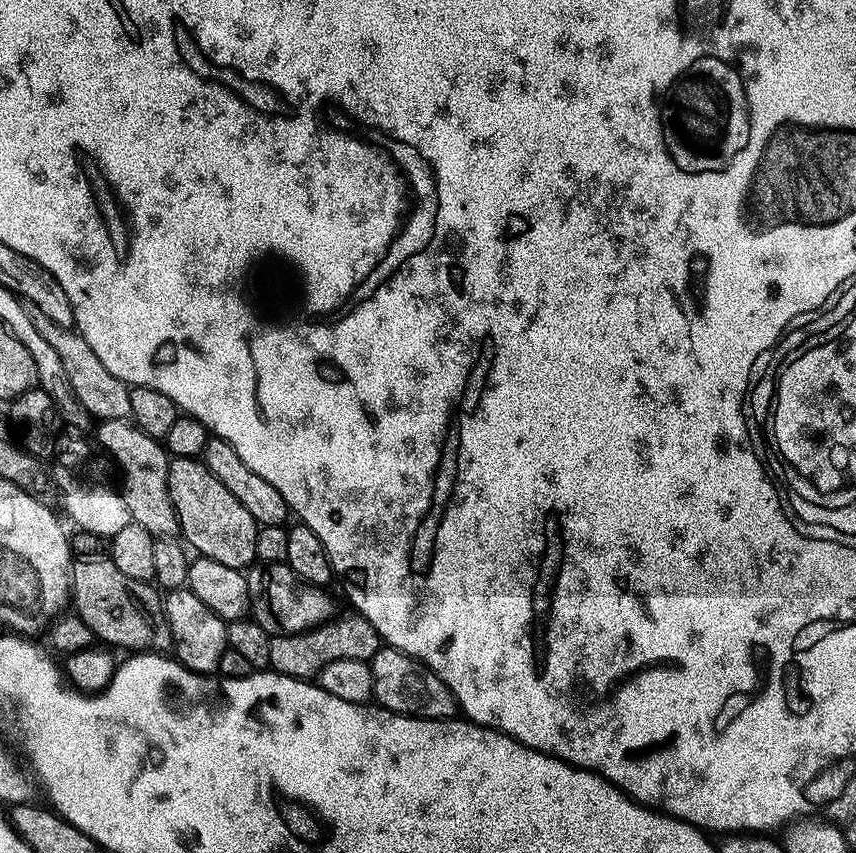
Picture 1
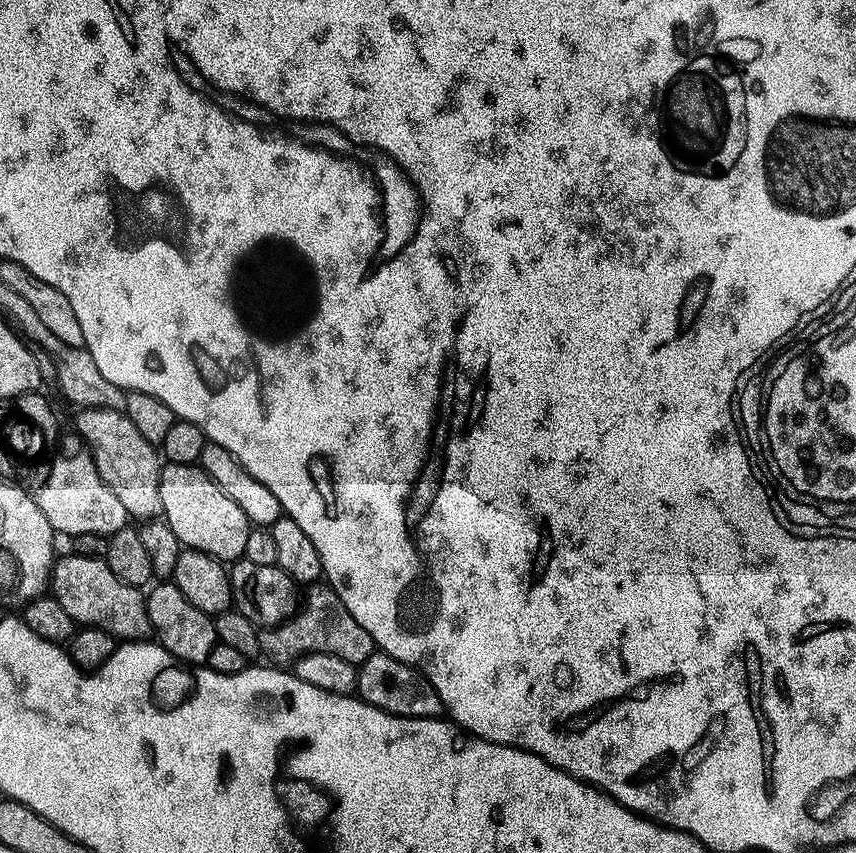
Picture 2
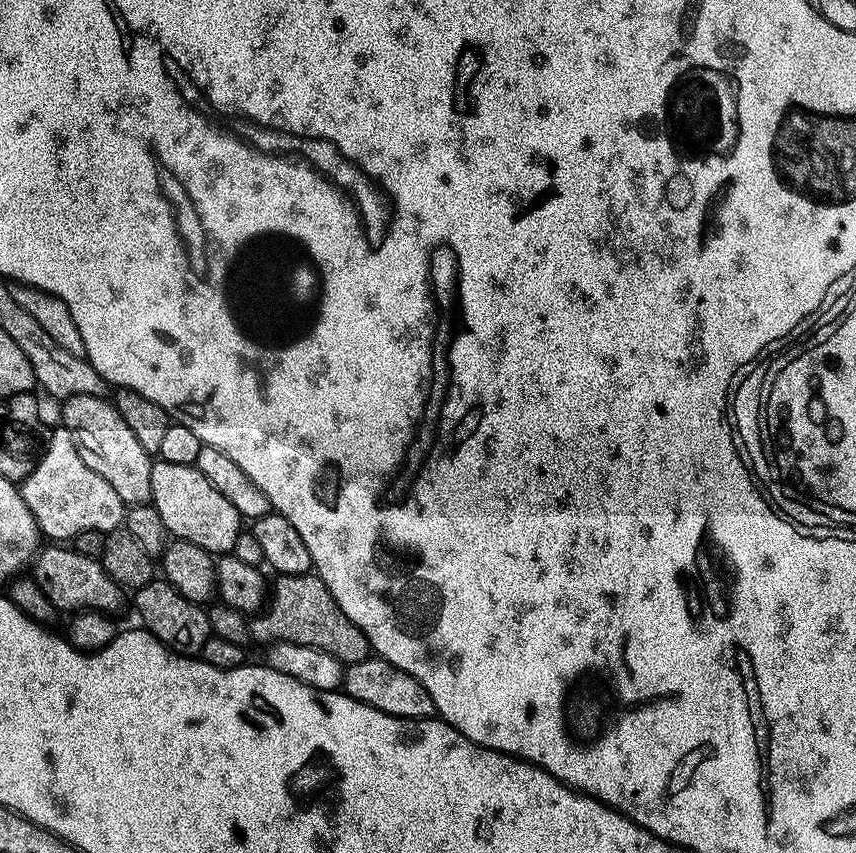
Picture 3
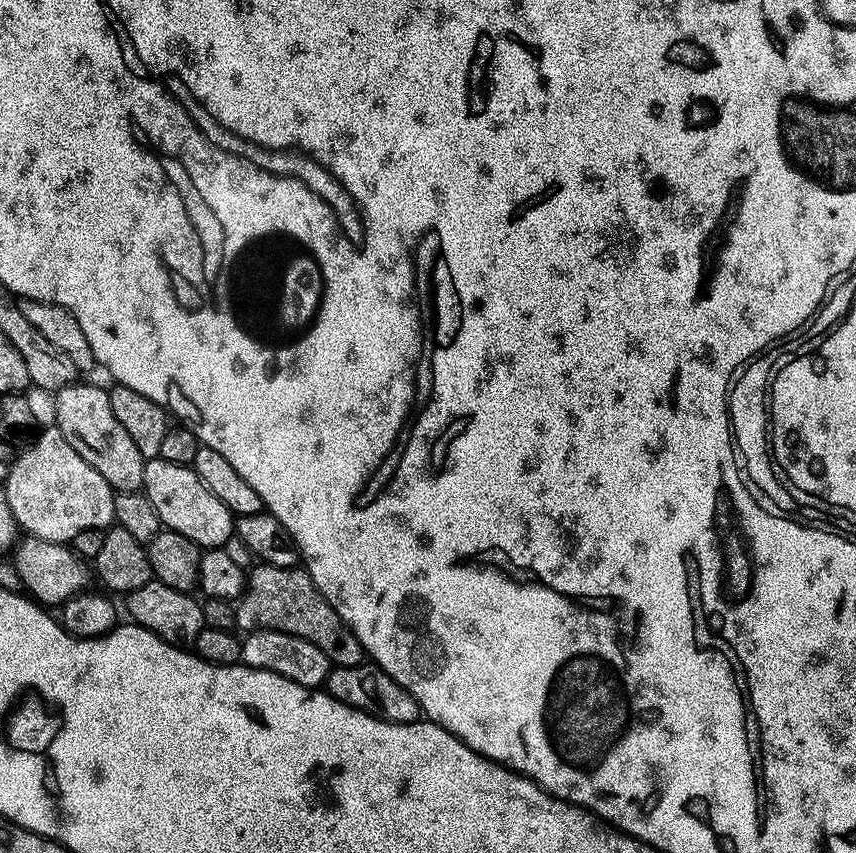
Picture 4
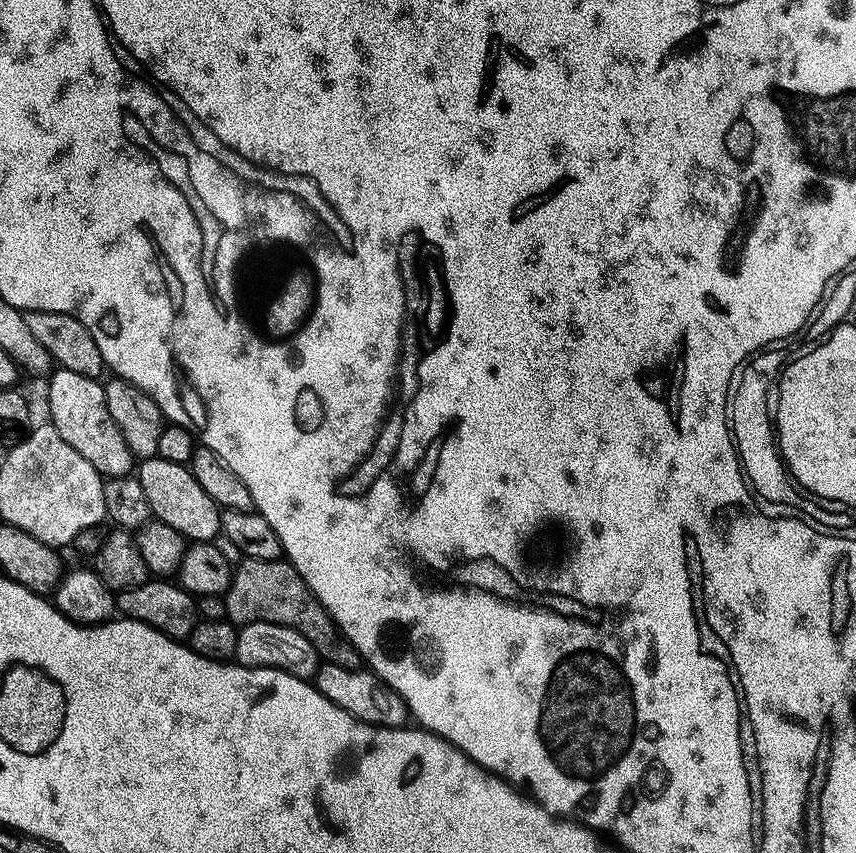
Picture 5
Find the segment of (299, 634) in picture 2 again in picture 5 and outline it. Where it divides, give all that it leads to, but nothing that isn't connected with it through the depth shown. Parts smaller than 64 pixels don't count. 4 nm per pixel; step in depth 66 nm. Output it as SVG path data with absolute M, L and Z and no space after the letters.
M244 558L239 562L241 564L235 565L232 581L223 595L227 619L237 626L250 622L274 622L278 626L290 626L290 630L298 630L302 638L310 638L310 646L314 646L321 661L347 668L361 667L360 652L341 634L330 614L318 602L316 595L308 589L294 565L284 558Z

